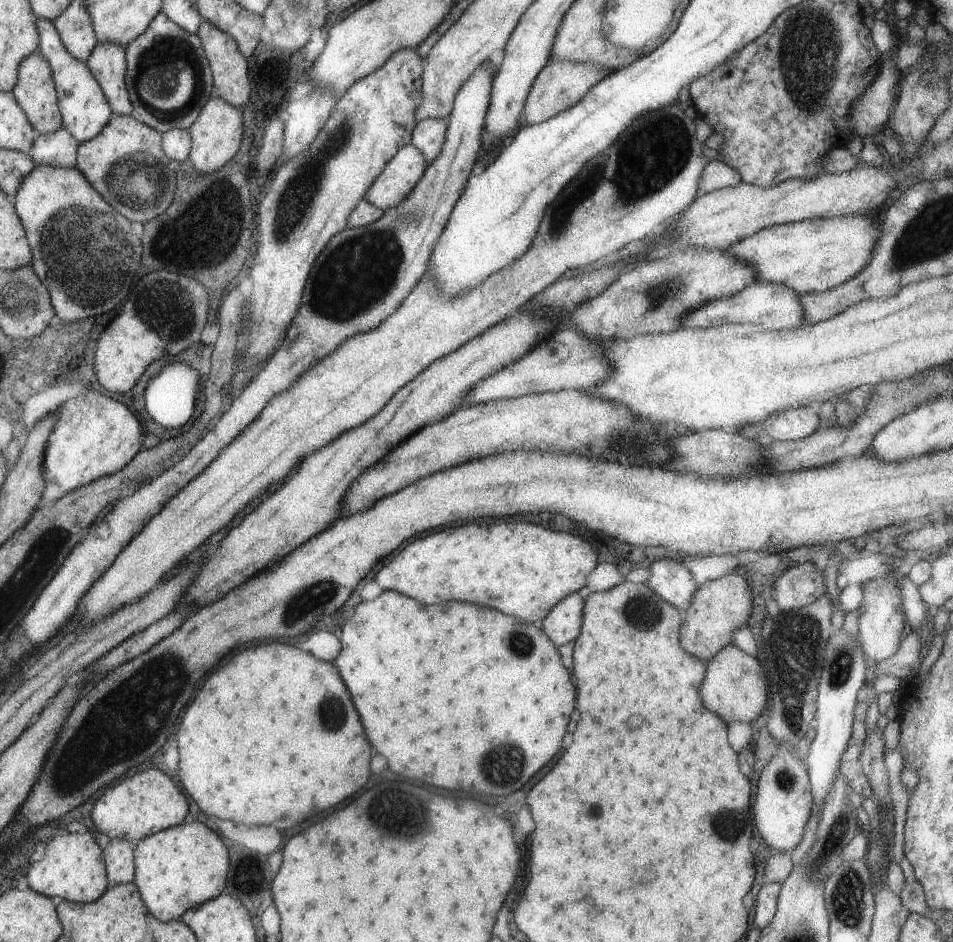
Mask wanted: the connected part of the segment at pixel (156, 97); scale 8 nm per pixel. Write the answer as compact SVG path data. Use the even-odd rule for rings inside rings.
M162 11L150 21L148 28L140 36L128 43L125 81L133 104L132 114L136 120L161 133L170 128L189 129L200 116L206 101L214 95L213 70L198 33L184 30Z

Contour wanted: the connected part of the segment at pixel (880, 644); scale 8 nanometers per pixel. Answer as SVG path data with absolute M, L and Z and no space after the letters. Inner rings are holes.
M887 567L880 570L878 576L862 584L861 588L863 600L859 606L862 612L859 618L860 641L866 658L879 663L896 654L907 618L901 603L899 588L889 577Z

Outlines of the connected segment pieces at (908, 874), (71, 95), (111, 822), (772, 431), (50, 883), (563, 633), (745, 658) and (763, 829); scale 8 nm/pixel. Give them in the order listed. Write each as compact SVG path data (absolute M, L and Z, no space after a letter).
M898 836L896 842L893 842L893 849L891 850L893 859L901 866L906 880L905 887L899 897L901 898L904 908L906 908L909 913L918 913L925 916L926 910L929 909L925 901L925 892L923 886L915 877L912 864L910 864L910 861L906 858L905 852L902 852L902 846L904 845L905 842L902 842L902 836Z
M40 17L37 19L37 25L39 32L38 51L44 55L50 64L52 78L57 90L57 99L63 116L63 127L76 138L79 144L82 141L90 140L102 132L102 129L110 122L114 113L112 107L87 62L75 59L67 51L53 21Z
M154 768L108 787L94 804L91 818L97 830L111 839L141 841L157 832L182 825L188 812L188 800L184 792L170 776Z
M815 406L780 411L761 422L763 429L777 441L795 441L815 433L822 422Z
M89 830L83 834L65 832L54 837L44 847L44 859L30 864L25 870L32 890L50 898L58 896L78 904L94 902L107 891L109 880L104 853L93 832Z
M579 593L565 596L542 621L541 629L557 647L574 642L581 633L585 599Z
M734 644L725 646L707 663L700 696L702 696L702 702L706 704L706 708L716 712L728 724L730 722L754 722L770 703L768 678L766 678L760 661L757 657L746 654Z
M795 744L778 747L776 757L768 762L757 780L757 799L752 808L755 826L768 847L783 853L792 852L803 839L811 815L813 796L806 764L795 753Z

